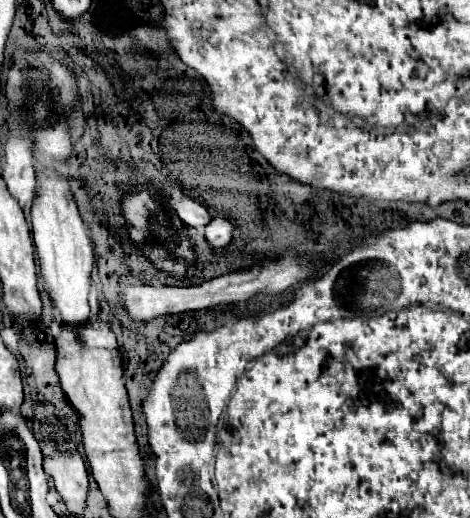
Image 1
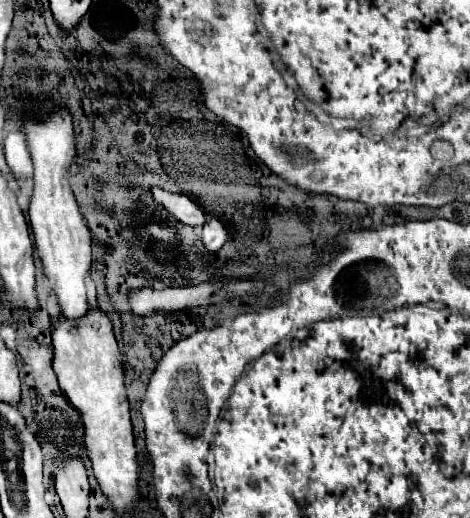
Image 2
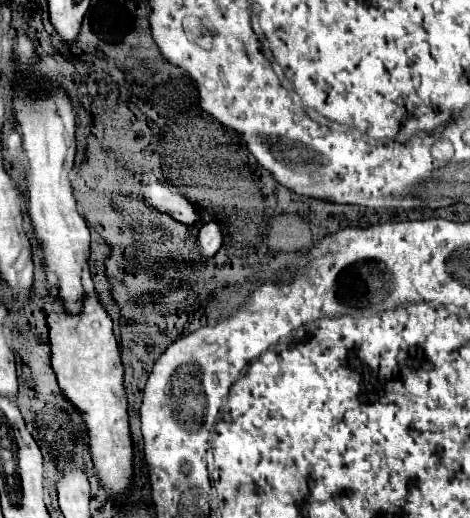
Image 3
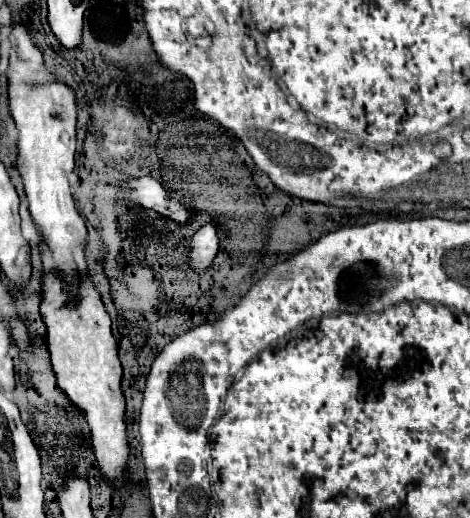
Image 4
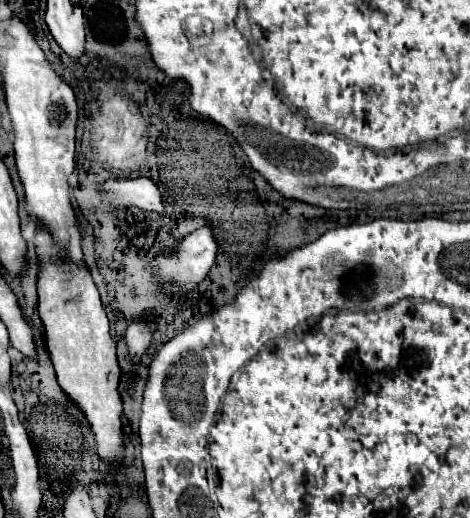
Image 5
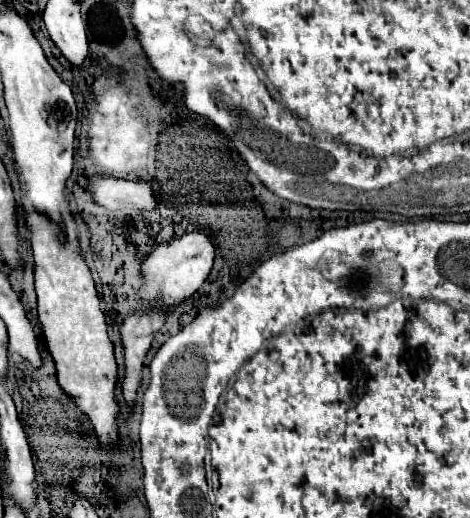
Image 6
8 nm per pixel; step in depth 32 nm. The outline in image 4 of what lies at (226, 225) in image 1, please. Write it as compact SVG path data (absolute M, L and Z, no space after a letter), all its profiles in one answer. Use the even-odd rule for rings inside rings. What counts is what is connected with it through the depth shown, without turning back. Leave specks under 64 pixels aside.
M204 224L192 238L190 238L190 248L192 248L192 256L190 256L190 262L188 266L194 270L194 272L204 272L218 248L220 248L220 236L218 236L218 228L216 224Z

